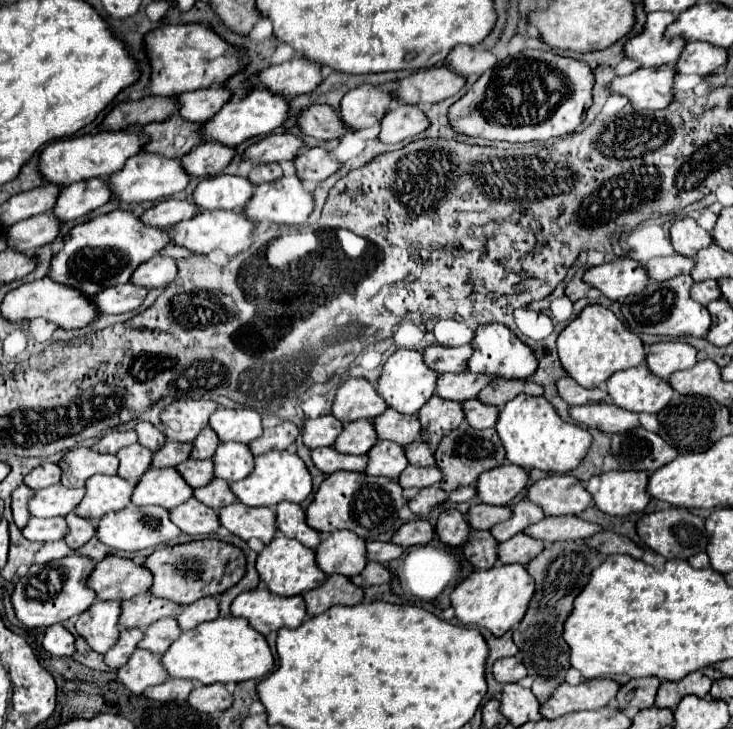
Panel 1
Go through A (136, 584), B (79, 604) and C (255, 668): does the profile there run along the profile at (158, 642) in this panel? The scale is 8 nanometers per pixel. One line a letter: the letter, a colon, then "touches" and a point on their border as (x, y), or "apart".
A: apart
B: apart
C: touches (170, 645)

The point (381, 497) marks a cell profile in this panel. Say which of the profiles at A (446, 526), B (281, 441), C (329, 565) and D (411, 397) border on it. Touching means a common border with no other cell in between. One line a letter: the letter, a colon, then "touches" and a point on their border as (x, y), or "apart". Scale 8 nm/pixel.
A: apart
B: apart
C: touches (347, 530)
D: apart

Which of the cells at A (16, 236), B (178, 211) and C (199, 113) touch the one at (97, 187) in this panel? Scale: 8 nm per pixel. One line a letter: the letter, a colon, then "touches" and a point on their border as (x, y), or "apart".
A: touches (57, 216)
B: apart
C: apart

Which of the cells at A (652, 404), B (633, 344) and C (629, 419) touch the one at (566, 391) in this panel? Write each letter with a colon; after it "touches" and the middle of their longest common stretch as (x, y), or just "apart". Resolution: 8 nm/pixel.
A: touches (607, 393)
B: touches (580, 385)
C: touches (589, 403)

